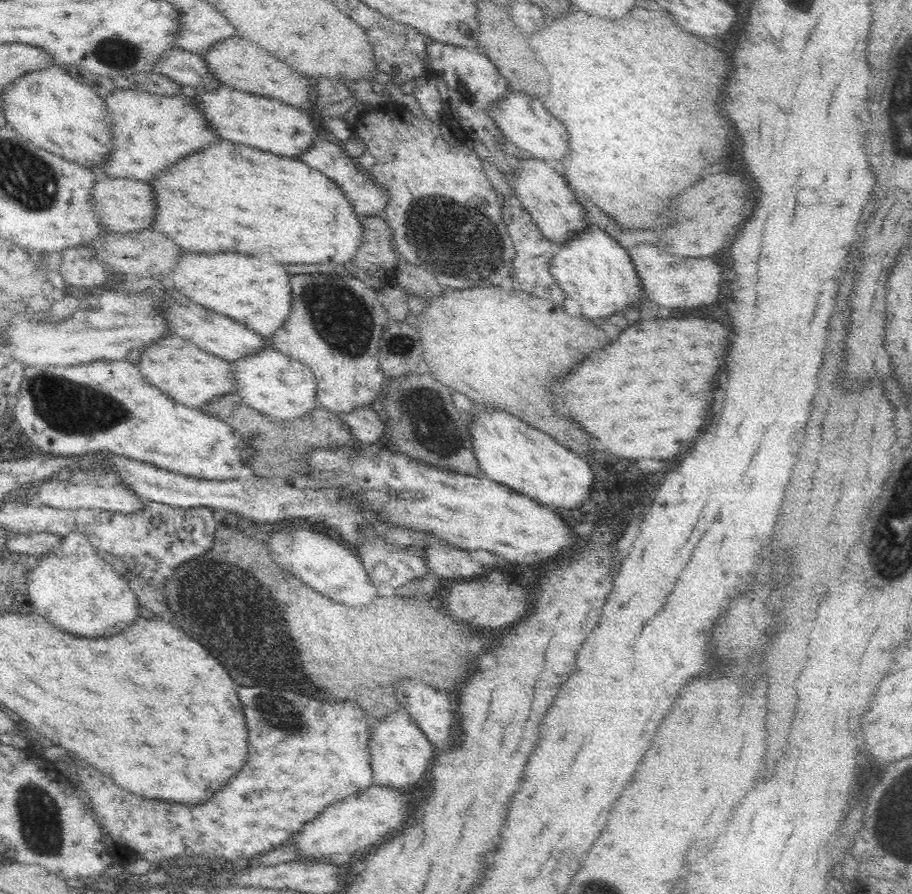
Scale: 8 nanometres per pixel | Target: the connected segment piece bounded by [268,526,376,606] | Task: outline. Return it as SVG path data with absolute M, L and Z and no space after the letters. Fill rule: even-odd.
M294 526L294 528L280 528L268 534L268 548L272 558L284 566L284 570L304 572L294 574L304 584L312 586L316 592L324 594L326 598L338 600L346 606L364 606L376 596L376 588L370 582L364 565L356 554L352 554L344 544L330 538L324 532L318 532L310 526ZM308 572L326 572L326 574L308 574Z

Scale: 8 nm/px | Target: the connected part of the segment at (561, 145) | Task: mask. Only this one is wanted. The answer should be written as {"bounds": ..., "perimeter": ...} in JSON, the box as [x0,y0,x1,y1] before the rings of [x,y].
{"bounds":[488,90,570,172],"perimeter":[[[510,90],[506,98],[494,101],[488,115],[494,119],[494,125],[500,129],[507,142],[515,144],[525,155],[548,163],[556,172],[566,172],[562,167],[562,160],[568,156],[570,135],[560,120],[554,119],[554,116],[544,110],[542,102],[538,102],[528,94],[522,92],[516,94]]]}

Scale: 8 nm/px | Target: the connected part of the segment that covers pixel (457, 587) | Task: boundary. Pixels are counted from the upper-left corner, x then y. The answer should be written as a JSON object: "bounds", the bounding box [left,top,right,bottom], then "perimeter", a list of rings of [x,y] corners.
{"bounds":[445,576,530,626],"perimeter":[[[492,576],[481,577],[472,580],[462,581],[460,584],[454,584],[452,588],[448,588],[448,599],[445,601],[445,607],[448,613],[454,618],[472,622],[472,624],[480,624],[480,626],[508,626],[522,616],[530,614],[530,600],[526,596],[526,592],[516,586],[516,584],[498,584]]]}

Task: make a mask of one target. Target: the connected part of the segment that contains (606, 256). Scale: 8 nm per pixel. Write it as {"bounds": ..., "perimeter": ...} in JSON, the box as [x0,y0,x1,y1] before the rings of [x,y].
{"bounds":[549,225,644,318],"perimeter":[[[596,225],[588,226],[558,248],[560,250],[549,260],[549,271],[559,284],[562,296],[576,300],[586,318],[612,316],[644,298],[641,278],[627,249]]]}

